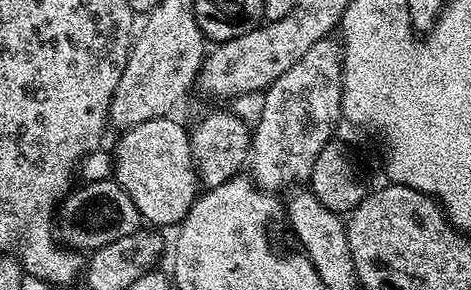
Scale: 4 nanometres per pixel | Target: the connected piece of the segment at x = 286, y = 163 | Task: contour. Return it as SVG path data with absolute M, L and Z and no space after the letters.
M336 39L320 40L287 70L287 74L275 78L275 82L264 89L261 120L252 129L253 150L247 165L258 188L273 194L276 188L289 190L298 183L296 180L310 179L319 152L334 139L337 120L342 119L342 59L343 48Z

